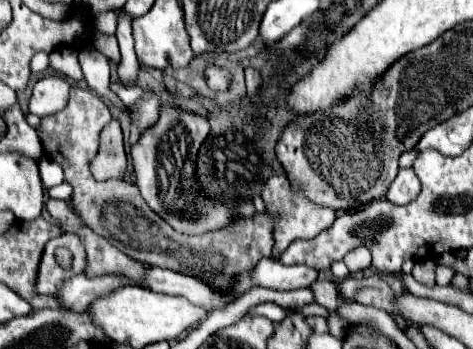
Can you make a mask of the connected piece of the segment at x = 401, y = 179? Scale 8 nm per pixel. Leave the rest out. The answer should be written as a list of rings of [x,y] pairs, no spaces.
[[[409,167],[409,169],[399,169],[399,173],[393,179],[385,197],[395,205],[407,205],[411,199],[415,199],[419,195],[419,191],[421,191],[419,179],[417,179],[413,167]]]

